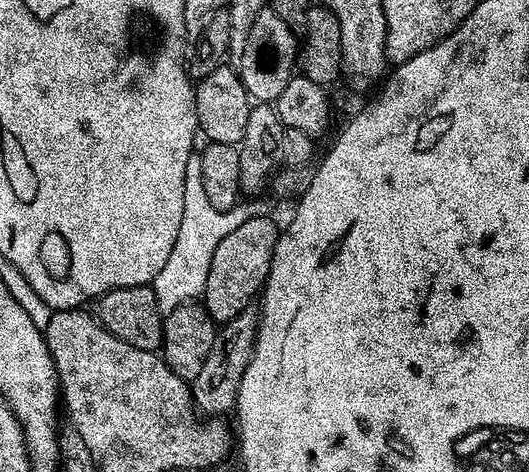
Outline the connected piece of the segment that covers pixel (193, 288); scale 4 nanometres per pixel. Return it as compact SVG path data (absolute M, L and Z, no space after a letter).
M193 152L186 164L186 204L182 208L182 228L178 228L178 240L174 240L174 252L170 252L166 268L158 272L154 283L156 302L161 311L173 310L203 295L210 260L214 260L214 248L218 248L224 237L230 236L230 232L234 232L234 228L249 217L249 211L243 208L219 210L210 205L210 199L202 189L202 160L199 153Z

